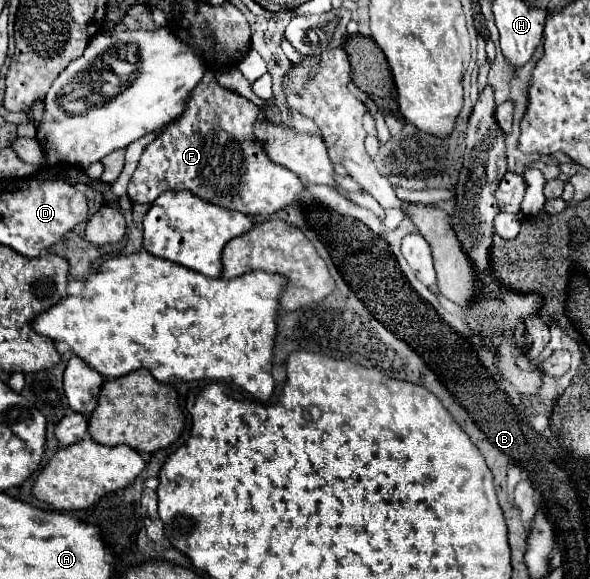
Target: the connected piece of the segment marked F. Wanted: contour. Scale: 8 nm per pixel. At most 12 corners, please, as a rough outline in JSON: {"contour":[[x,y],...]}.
{"contour":[[206,71],[142,151],[132,203],[188,189],[270,217],[304,183],[254,141],[260,107]]}

